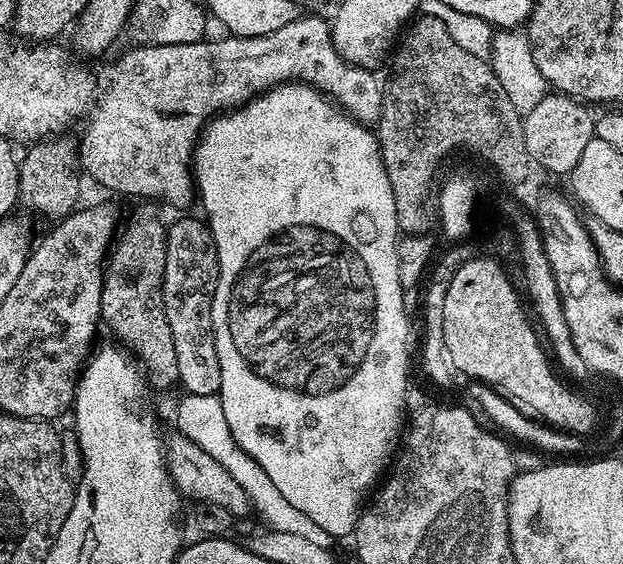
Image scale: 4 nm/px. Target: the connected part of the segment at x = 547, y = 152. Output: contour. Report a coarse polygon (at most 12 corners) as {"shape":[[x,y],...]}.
{"shape":[[547,94],[523,117],[534,165],[568,177],[595,139],[595,116]]}

